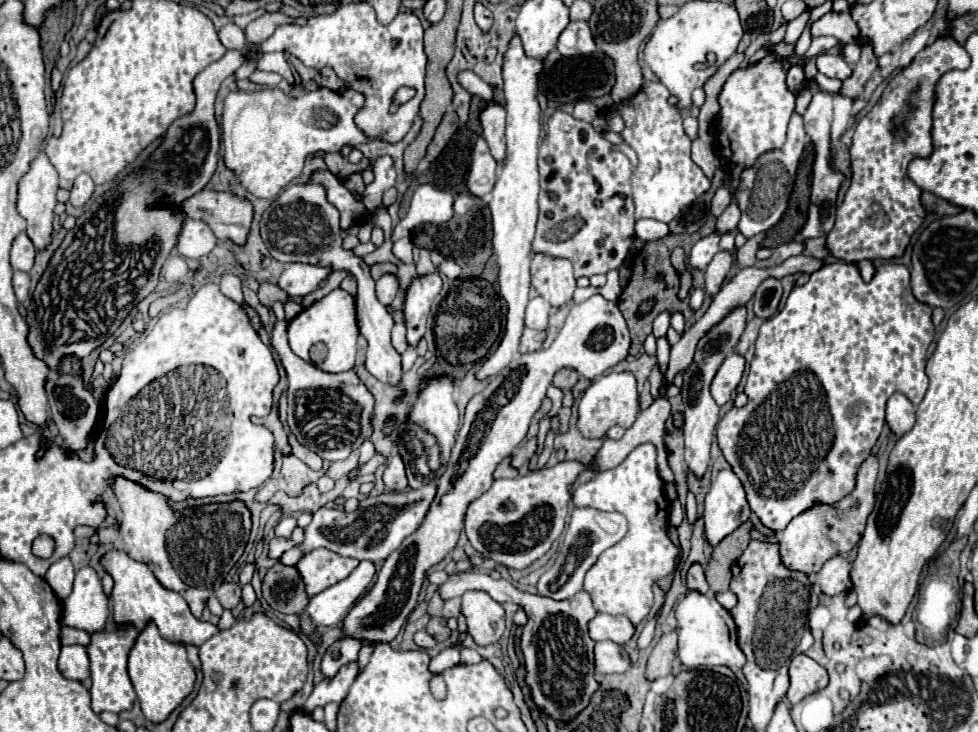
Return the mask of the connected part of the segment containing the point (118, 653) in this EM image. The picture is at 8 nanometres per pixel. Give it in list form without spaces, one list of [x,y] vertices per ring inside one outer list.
[[[126,625],[126,627],[114,627],[114,629],[102,629],[90,633],[90,645],[86,647],[88,657],[90,657],[90,673],[92,673],[92,709],[96,713],[102,711],[130,711],[136,703],[136,693],[128,677],[128,653],[138,637],[138,629]]]

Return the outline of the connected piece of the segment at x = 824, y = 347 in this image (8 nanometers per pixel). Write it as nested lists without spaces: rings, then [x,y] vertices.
[[[844,261],[826,263],[810,275],[808,283],[804,283],[800,287],[796,285],[790,291],[786,305],[778,315],[774,315],[762,323],[760,335],[756,339],[756,353],[754,353],[748,381],[746,381],[746,389],[744,389],[744,393],[748,395],[748,403],[742,409],[730,409],[720,419],[718,445],[720,445],[726,461],[732,465],[732,471],[742,481],[750,509],[760,517],[760,521],[766,527],[770,527],[772,531],[782,531],[790,523],[790,519],[794,519],[800,511],[804,511],[804,507],[812,507],[814,501],[836,503],[844,495],[848,495],[848,491],[852,491],[854,479],[856,479],[856,467],[870,455],[874,443],[880,437],[880,431],[884,425],[884,407],[886,407],[888,397],[896,391],[906,391],[908,399],[914,405],[920,405],[920,401],[924,399],[924,393],[928,389],[928,377],[924,373],[926,351],[934,339],[934,333],[936,331],[932,325],[932,307],[926,303],[920,303],[912,295],[910,271],[908,271],[908,267],[898,265],[898,263],[882,263],[880,267],[876,267],[876,273],[874,273],[872,281],[868,281],[868,283],[864,283],[864,279],[860,277],[856,263],[844,263]]]

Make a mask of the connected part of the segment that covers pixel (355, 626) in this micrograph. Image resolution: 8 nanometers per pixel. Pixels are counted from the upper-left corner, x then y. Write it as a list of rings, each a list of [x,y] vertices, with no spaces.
[[[592,295],[584,303],[570,309],[564,327],[548,349],[520,355],[508,367],[504,367],[484,391],[472,397],[466,407],[456,445],[452,449],[450,463],[438,481],[436,499],[432,501],[426,521],[418,531],[408,535],[394,553],[388,555],[378,573],[374,589],[364,599],[360,599],[344,617],[342,635],[352,635],[356,639],[368,641],[358,657],[360,671],[366,667],[372,655],[374,647],[370,643],[392,641],[398,635],[400,627],[406,623],[406,617],[416,607],[426,569],[442,561],[442,557],[456,547],[458,537],[464,529],[464,515],[468,505],[484,491],[488,491],[488,487],[494,483],[492,473],[496,471],[498,463],[524,441],[528,425],[534,413],[540,409],[540,403],[546,397],[546,389],[552,383],[554,373],[562,367],[572,367],[586,379],[596,379],[598,375],[606,373],[628,357],[630,343],[630,333],[618,305],[614,301],[606,301],[602,295]]]

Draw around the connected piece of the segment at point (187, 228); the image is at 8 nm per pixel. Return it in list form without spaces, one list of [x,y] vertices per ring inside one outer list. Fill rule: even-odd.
[[[188,219],[184,223],[184,229],[180,233],[178,245],[176,245],[176,253],[188,259],[200,259],[204,255],[208,255],[214,245],[216,245],[216,235],[210,231],[206,221],[198,221],[198,219]]]

